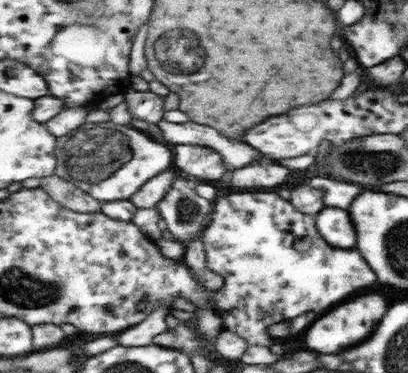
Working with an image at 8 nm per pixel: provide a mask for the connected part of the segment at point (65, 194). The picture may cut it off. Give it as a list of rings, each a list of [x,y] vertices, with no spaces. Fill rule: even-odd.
[[[59,176],[41,177],[43,187],[53,200],[75,212],[94,213],[102,210],[102,202],[78,187],[73,181],[63,180]]]

